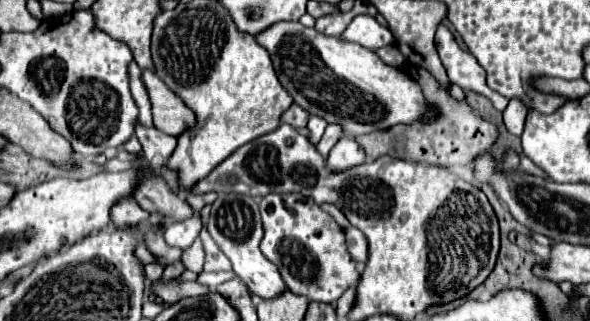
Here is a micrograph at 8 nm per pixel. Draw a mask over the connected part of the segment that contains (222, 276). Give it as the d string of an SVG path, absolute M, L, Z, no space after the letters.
M202 271L200 277L198 277L198 283L206 285L206 287L210 287L210 289L216 289L220 283L230 281L230 279L234 279L232 271L228 271L228 273L206 273L206 271Z

